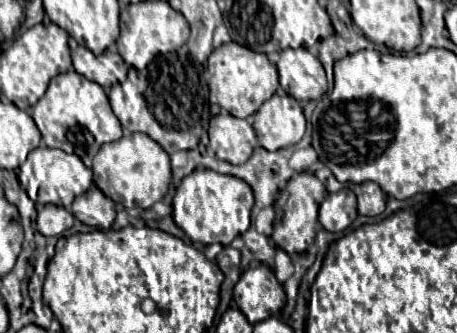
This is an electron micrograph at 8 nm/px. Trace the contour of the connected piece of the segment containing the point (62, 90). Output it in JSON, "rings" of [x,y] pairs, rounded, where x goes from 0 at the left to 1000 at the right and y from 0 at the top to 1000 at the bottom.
{"rings":[[[168,216],[129,222],[116,234],[94,294],[72,318],[68,348],[107,444],[133,444],[138,456],[168,462],[190,505],[199,505],[199,480],[217,456],[221,432],[252,426],[269,408],[267,378],[256,366],[225,264]]]}

